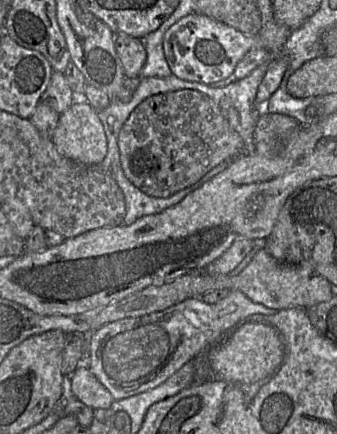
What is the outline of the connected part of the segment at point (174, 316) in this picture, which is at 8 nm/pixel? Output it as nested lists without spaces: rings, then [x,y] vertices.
[[[230,291],[227,297],[214,304],[205,303],[200,297],[188,298],[165,310],[110,322],[88,333],[84,364],[114,400],[122,400],[161,385],[185,364],[205,355],[210,348],[222,342],[245,318],[256,314],[269,315],[276,311],[254,303],[240,291]]]

